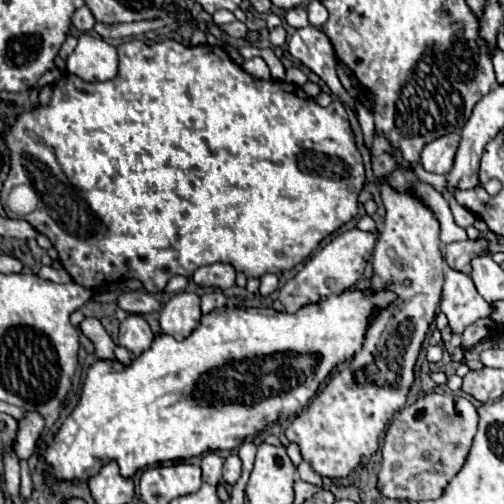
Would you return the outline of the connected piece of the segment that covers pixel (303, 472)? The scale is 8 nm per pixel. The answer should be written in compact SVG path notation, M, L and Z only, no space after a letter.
M303 460L303 462L297 466L297 472L299 472L299 476L301 476L305 482L311 482L311 484L317 484L317 486L323 484L323 482L321 482L321 476L311 468L311 464L307 464L307 460Z

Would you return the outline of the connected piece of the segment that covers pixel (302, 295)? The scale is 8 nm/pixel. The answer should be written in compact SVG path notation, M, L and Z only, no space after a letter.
M357 228L335 236L313 258L309 258L305 262L305 266L279 290L279 300L285 306L285 310L287 312L297 312L299 308L303 308L307 304L315 304L315 302L327 298L331 294L331 288L327 286L327 278L335 280L335 292L343 292L343 290L353 288L365 272L367 260L373 254L375 240L377 240L375 232L361 232Z

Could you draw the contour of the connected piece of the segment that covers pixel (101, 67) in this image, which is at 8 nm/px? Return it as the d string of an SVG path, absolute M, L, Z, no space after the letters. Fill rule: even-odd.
M83 34L77 48L67 58L67 70L85 82L113 80L119 70L117 48L103 38Z

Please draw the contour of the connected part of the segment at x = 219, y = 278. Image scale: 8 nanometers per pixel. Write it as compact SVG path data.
M213 264L201 266L193 274L193 282L201 288L231 288L235 284L235 268L229 264Z

